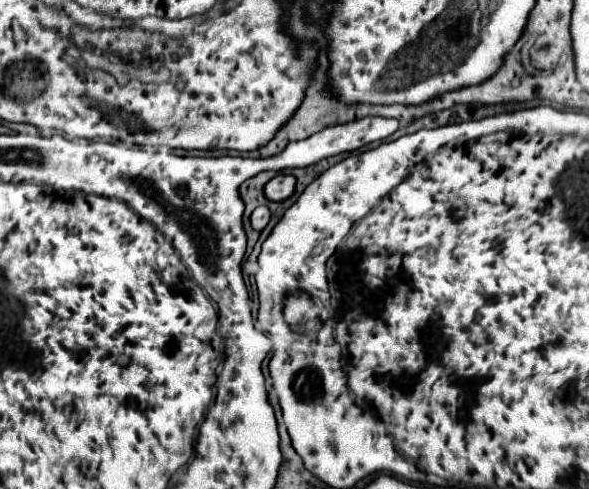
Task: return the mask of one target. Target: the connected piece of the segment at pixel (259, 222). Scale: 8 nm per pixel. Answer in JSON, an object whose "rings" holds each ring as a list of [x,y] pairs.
{"rings":[[[260,206],[260,208],[254,210],[254,214],[252,214],[252,228],[260,232],[260,230],[266,228],[268,220],[270,220],[270,210],[268,210],[266,206]]]}

